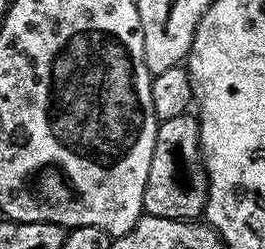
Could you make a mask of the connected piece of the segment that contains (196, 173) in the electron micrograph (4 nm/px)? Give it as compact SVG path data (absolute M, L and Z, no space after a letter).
M194 115L169 118L160 123L153 142L153 162L145 182L143 210L146 215L174 220L198 220L207 211L207 169L199 148L199 122Z

